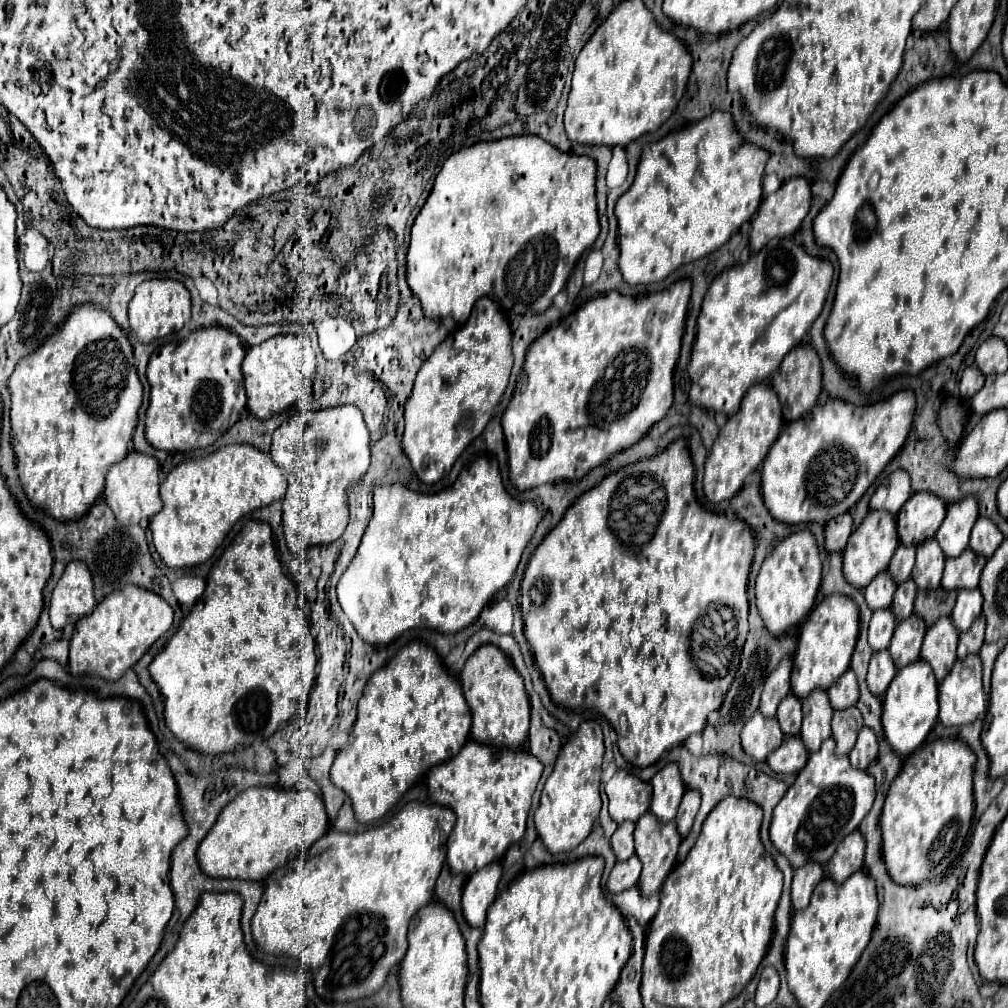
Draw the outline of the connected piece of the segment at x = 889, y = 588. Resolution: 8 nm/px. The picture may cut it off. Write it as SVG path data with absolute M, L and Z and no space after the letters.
M881 571L879 575L873 577L873 581L865 587L863 595L865 595L865 601L867 605L877 611L877 609L887 609L893 601L893 595L895 595L895 589L897 589L897 583L893 581L893 577L889 575L889 571Z

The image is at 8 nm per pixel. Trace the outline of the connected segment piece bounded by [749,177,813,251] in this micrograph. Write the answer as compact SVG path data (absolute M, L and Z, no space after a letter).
M791 177L789 181L785 181L779 191L767 195L759 207L759 213L753 219L753 231L749 237L749 245L753 251L759 251L763 245L767 245L767 241L775 239L775 237L787 237L791 233L795 233L801 225L801 221L807 217L809 207L811 207L811 183L805 177Z

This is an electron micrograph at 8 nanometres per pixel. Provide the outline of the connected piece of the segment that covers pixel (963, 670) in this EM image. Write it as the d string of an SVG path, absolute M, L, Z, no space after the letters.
M967 655L963 661L957 659L951 673L939 685L939 721L943 725L963 725L979 719L987 711L987 695L983 691L981 679L981 659L977 655Z

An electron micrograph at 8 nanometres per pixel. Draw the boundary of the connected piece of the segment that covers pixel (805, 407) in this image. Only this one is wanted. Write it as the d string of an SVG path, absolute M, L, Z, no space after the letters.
M799 345L799 347L791 349L791 353L787 353L787 357L783 359L783 363L773 373L773 379L771 379L771 385L783 405L785 421L795 421L795 419L803 417L803 413L809 413L815 407L815 403L821 395L821 389L823 389L821 379L823 379L821 361L811 345Z

